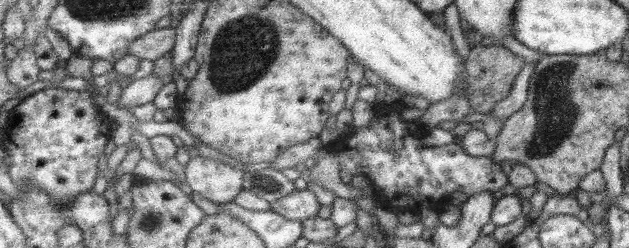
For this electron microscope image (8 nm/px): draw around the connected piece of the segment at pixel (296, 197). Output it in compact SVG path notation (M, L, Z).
M308 189L291 192L280 200L270 202L270 205L271 211L275 211L287 219L302 221L317 217L321 207L316 195Z

